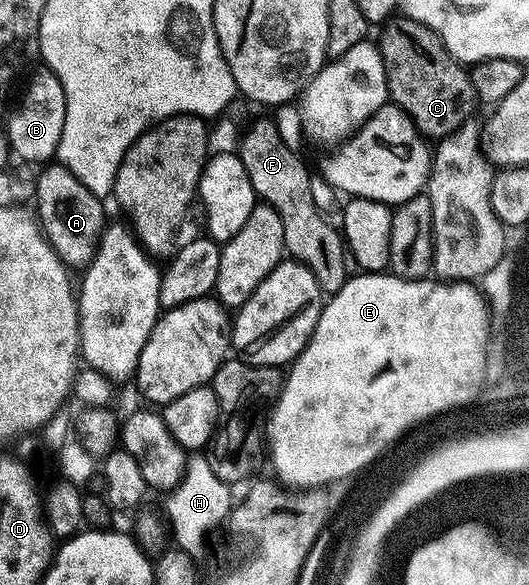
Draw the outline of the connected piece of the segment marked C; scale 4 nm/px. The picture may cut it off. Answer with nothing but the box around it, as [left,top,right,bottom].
[377,16,477,139]

